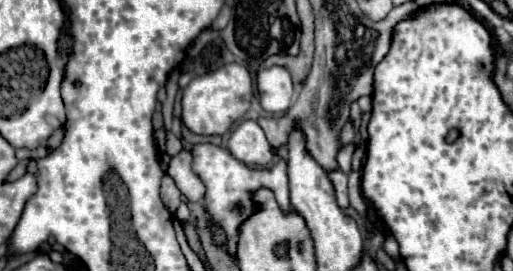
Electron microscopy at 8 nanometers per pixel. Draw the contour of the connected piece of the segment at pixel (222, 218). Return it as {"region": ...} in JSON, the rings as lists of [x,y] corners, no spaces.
{"region":[[[194,144],[192,150],[192,170],[200,176],[200,180],[206,186],[204,194],[204,208],[210,214],[212,226],[222,228],[226,236],[226,248],[228,254],[236,254],[238,246],[238,236],[240,236],[240,226],[256,212],[256,204],[252,200],[254,192],[260,188],[268,188],[274,192],[278,206],[284,214],[290,212],[290,200],[288,200],[288,176],[286,176],[286,160],[276,158],[270,168],[262,170],[250,170],[246,164],[238,162],[228,150],[214,146],[214,144]]]}

